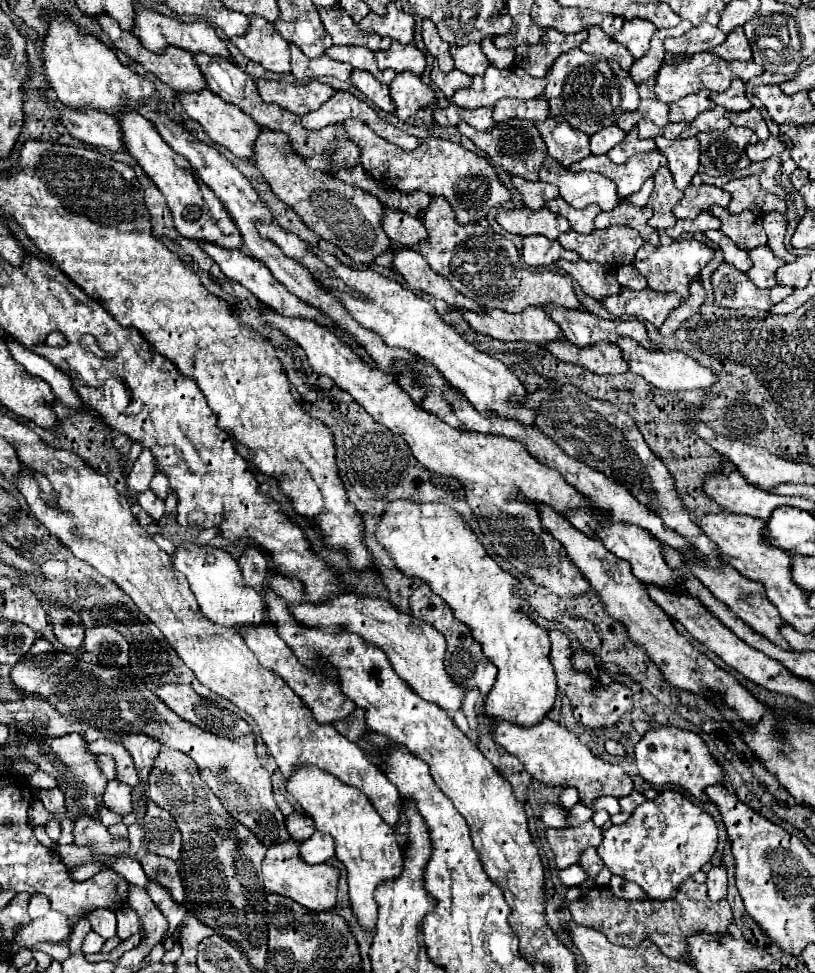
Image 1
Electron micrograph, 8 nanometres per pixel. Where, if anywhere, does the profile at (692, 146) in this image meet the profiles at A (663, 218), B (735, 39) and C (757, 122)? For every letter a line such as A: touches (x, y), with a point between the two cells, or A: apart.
A: touches (673, 179)
B: apart
C: apart

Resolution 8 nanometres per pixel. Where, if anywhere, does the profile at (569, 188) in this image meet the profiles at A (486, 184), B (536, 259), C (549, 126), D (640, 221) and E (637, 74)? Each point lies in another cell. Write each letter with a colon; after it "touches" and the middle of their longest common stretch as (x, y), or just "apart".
A: apart
B: apart
C: touches (558, 162)
D: touches (612, 209)
E: apart

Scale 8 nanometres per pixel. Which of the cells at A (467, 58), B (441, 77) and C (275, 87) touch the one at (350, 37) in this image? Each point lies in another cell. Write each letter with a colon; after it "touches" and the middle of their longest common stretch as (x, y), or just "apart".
A: apart
B: apart
C: apart

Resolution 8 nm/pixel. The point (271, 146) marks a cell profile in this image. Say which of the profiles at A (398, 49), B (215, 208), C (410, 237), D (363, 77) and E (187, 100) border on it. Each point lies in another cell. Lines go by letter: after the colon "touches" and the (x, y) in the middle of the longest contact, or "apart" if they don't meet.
A: apart
B: apart
C: touches (383, 228)
D: apart
E: touches (254, 144)

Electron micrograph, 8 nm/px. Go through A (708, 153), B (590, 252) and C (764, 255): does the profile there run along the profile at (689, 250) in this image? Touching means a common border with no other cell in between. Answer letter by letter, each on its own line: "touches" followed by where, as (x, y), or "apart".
A: apart
B: touches (635, 254)
C: apart

